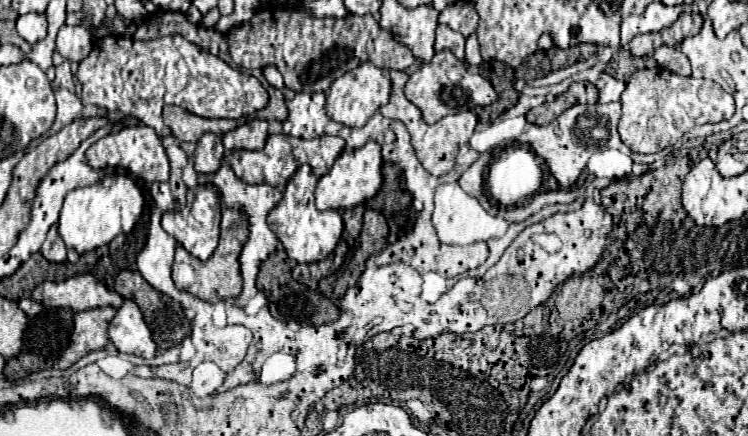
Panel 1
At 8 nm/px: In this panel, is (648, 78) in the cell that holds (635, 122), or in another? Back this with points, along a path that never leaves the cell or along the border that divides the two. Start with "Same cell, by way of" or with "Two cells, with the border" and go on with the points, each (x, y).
Same cell, by way of (643, 100)

